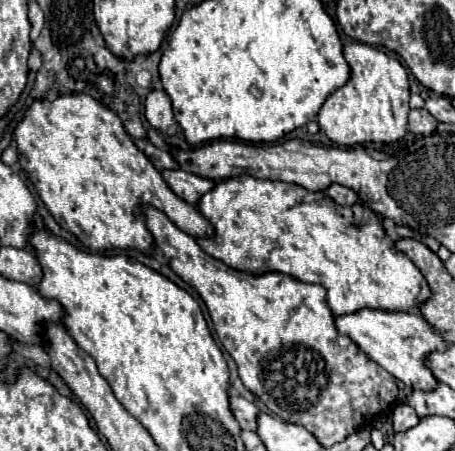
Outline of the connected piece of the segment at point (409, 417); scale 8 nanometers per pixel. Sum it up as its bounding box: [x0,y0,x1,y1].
[393,403,419,433]

